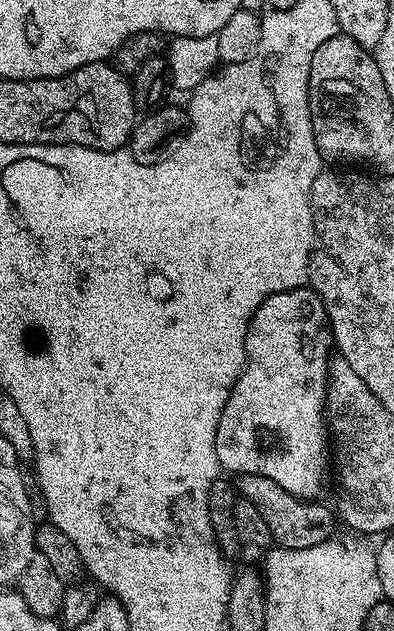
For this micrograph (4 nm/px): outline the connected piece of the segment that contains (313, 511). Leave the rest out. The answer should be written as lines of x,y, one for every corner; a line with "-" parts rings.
262,475
236,476
235,486
240,498
251,501
251,505
255,505
255,509
259,509
259,513
263,513
263,521
267,521
267,525
271,525
273,542
276,546
287,549
311,549
311,545
323,545
336,536
333,534
336,533
337,527
339,528
339,519
332,506
324,507
321,501
295,497
291,493
287,493
287,489
283,489
283,485
275,485
275,481
271,481
271,477

